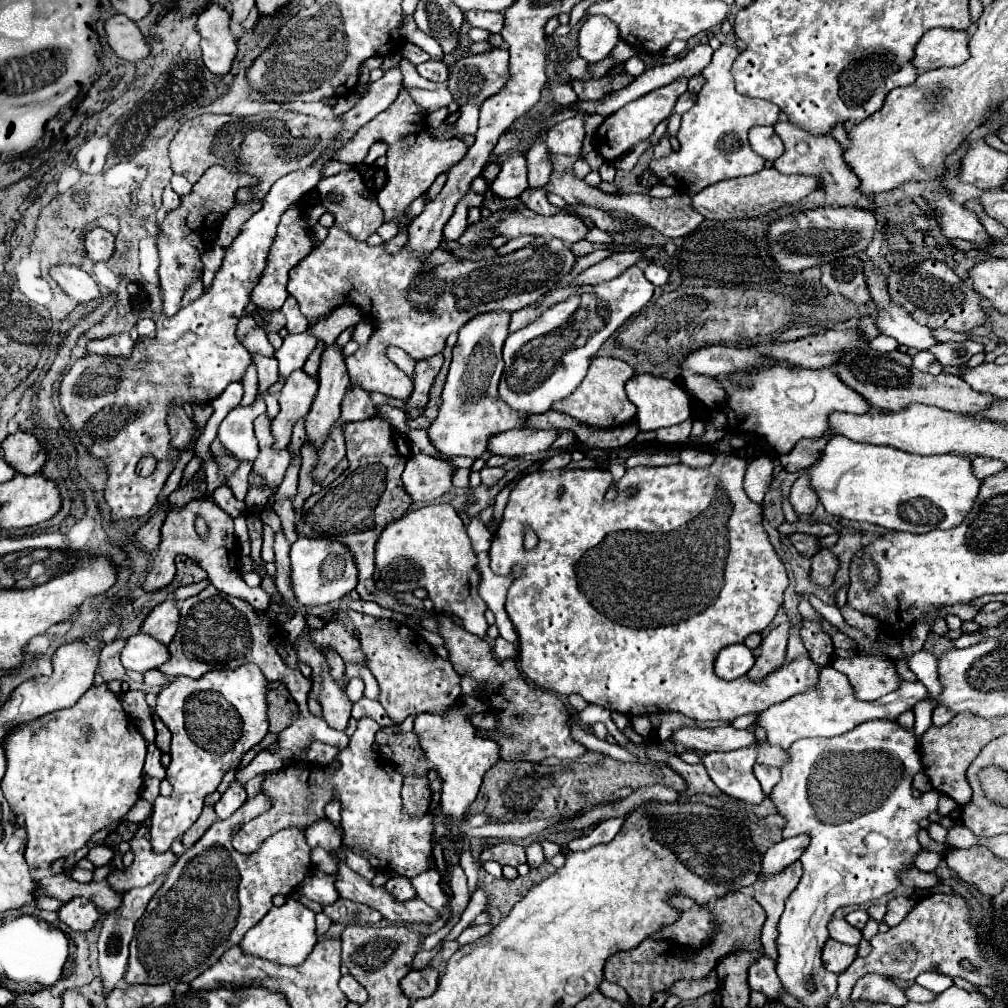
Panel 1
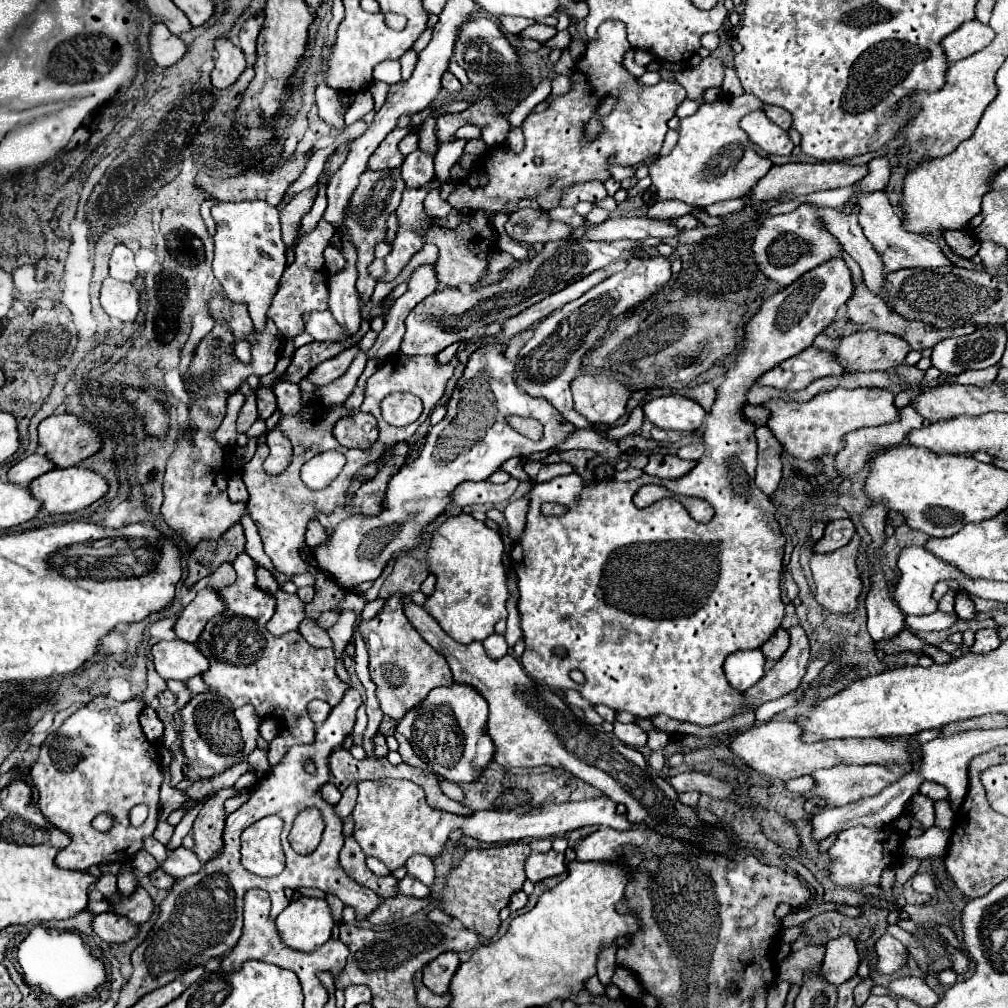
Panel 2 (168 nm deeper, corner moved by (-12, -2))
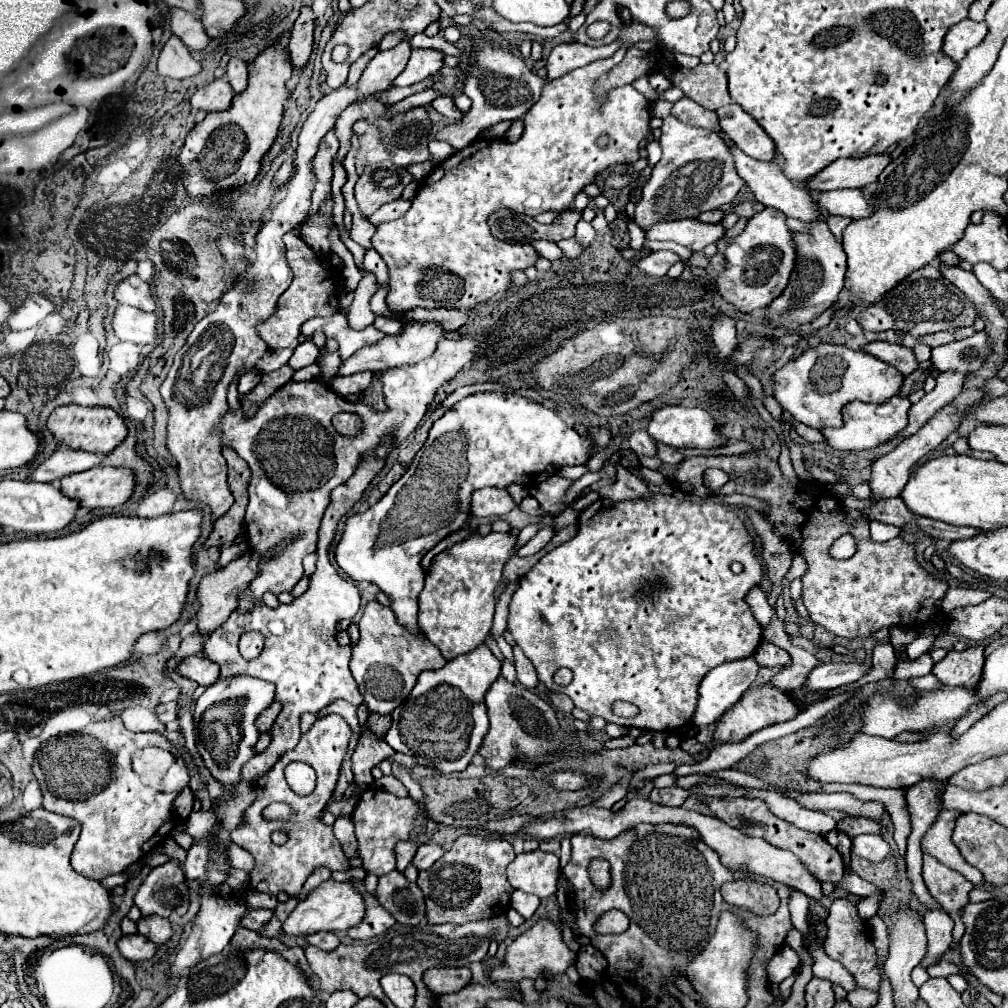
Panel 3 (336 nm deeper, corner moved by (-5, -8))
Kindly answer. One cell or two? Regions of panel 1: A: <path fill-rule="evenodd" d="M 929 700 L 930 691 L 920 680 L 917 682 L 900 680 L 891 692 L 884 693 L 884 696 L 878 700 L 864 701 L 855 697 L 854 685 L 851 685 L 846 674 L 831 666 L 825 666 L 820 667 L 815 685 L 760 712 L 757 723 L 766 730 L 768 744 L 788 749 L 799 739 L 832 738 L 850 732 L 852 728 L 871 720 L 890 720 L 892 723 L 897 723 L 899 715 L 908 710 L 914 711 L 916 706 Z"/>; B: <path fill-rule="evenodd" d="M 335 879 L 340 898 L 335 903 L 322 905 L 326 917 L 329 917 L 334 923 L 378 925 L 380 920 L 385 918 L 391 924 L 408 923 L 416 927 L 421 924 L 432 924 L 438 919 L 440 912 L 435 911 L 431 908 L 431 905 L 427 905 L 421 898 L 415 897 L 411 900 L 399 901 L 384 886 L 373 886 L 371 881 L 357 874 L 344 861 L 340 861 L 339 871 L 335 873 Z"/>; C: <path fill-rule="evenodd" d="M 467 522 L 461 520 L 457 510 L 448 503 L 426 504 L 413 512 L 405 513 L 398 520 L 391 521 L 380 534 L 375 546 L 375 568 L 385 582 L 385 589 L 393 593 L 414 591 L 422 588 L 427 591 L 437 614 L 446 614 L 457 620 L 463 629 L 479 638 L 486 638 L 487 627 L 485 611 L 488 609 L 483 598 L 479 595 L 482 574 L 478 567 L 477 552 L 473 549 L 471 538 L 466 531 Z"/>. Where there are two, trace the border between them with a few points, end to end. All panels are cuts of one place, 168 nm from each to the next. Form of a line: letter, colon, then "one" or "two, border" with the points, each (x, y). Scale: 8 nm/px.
A: one
B: two, border (340, 897), (374, 907), (382, 917)
C: one

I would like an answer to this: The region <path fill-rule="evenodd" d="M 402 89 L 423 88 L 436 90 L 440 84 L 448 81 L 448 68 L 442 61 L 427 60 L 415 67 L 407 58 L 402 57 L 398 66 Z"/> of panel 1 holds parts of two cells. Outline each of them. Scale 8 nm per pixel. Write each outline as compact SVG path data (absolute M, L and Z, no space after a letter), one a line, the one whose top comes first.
M402 57L397 67L399 67L400 71L402 89L423 88L423 90L436 90L440 85L423 78L407 58Z
M427 60L416 67L417 72L426 80L445 84L448 81L448 68L442 61Z

